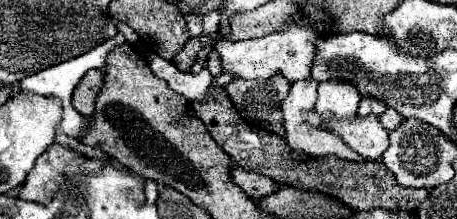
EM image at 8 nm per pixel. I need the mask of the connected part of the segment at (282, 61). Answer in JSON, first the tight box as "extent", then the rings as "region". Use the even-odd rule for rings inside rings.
{"extent":[214,22,328,82],"region":[[[294,22],[288,24],[288,28],[268,34],[264,38],[254,38],[254,40],[220,40],[214,44],[216,52],[220,54],[222,62],[222,72],[232,74],[232,78],[242,78],[242,80],[268,80],[274,74],[284,76],[290,82],[296,80],[306,80],[310,76],[312,60],[314,60],[314,40],[320,36],[328,36],[328,32],[320,32],[320,28],[308,24],[308,22]]]}

